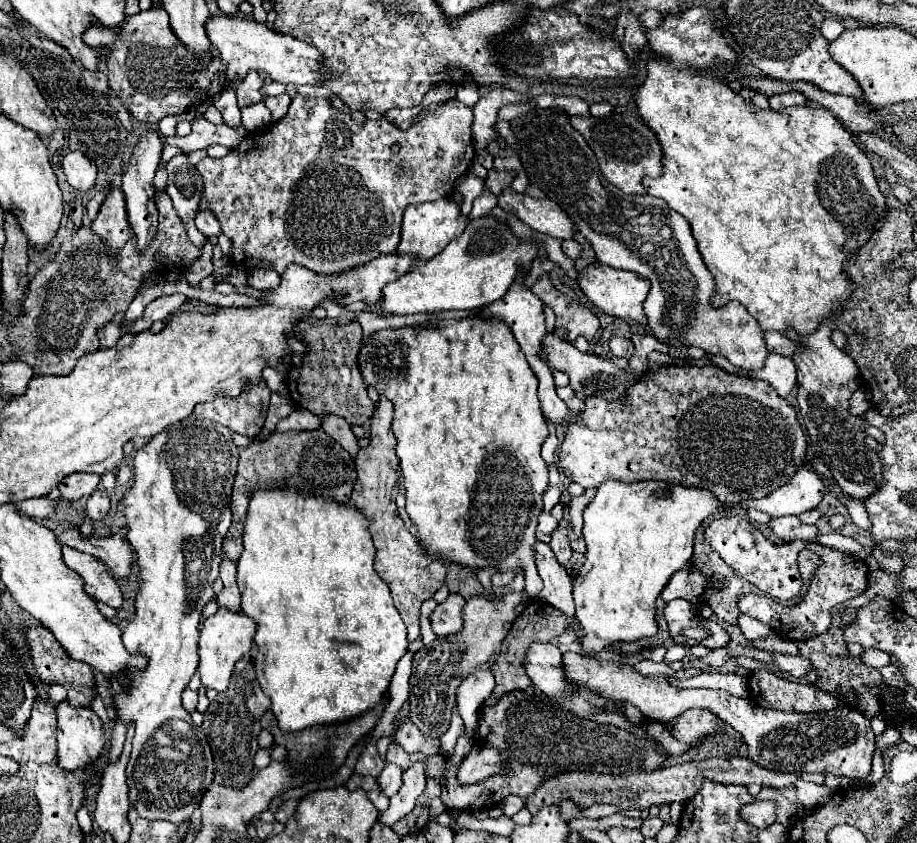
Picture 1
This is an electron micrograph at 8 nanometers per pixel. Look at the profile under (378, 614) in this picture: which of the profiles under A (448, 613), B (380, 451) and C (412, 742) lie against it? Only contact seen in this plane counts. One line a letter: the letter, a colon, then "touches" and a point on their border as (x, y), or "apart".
A: apart
B: touches (377, 572)
C: apart

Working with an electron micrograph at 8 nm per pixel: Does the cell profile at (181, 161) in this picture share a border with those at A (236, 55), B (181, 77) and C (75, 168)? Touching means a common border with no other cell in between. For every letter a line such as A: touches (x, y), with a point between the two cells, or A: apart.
A: apart
B: apart
C: apart

